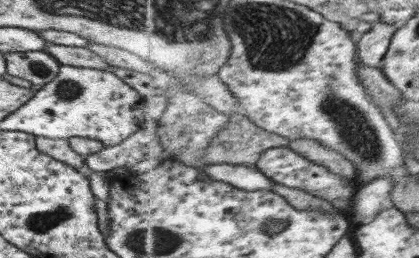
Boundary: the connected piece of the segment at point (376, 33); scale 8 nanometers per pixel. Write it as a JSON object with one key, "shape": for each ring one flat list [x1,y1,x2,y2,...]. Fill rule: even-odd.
{"shape":[[382,21,374,23,372,28,357,36,358,54,363,65,367,67,381,67,381,61,390,49,394,33,399,29,398,25,387,24]]}

